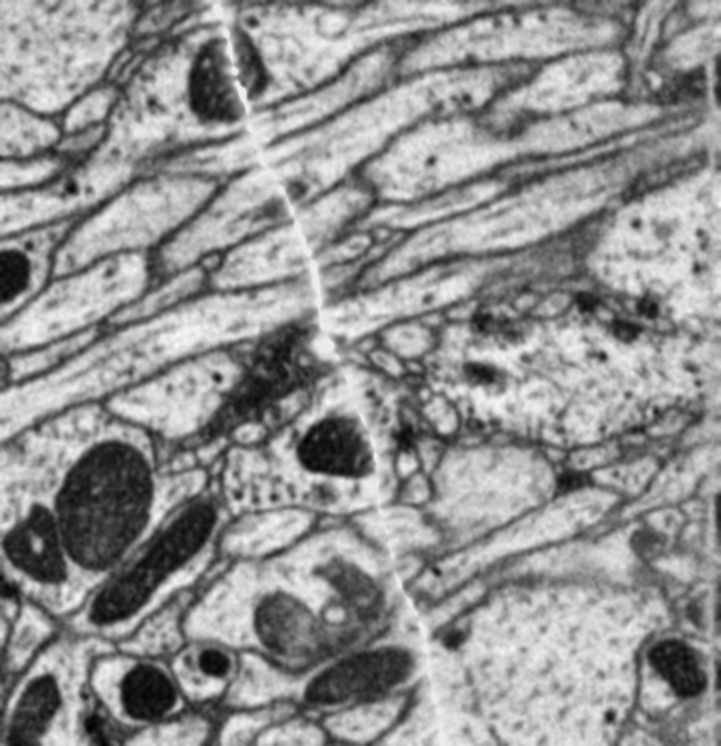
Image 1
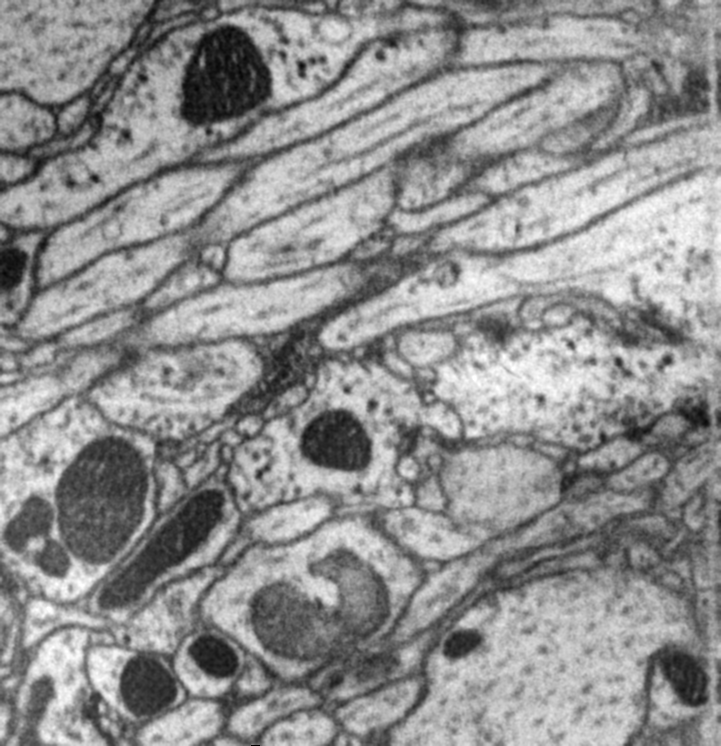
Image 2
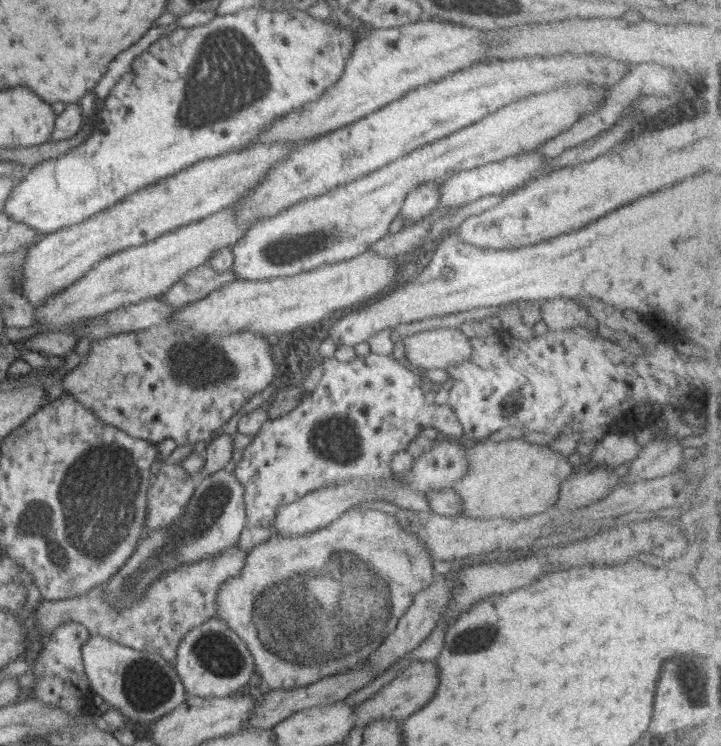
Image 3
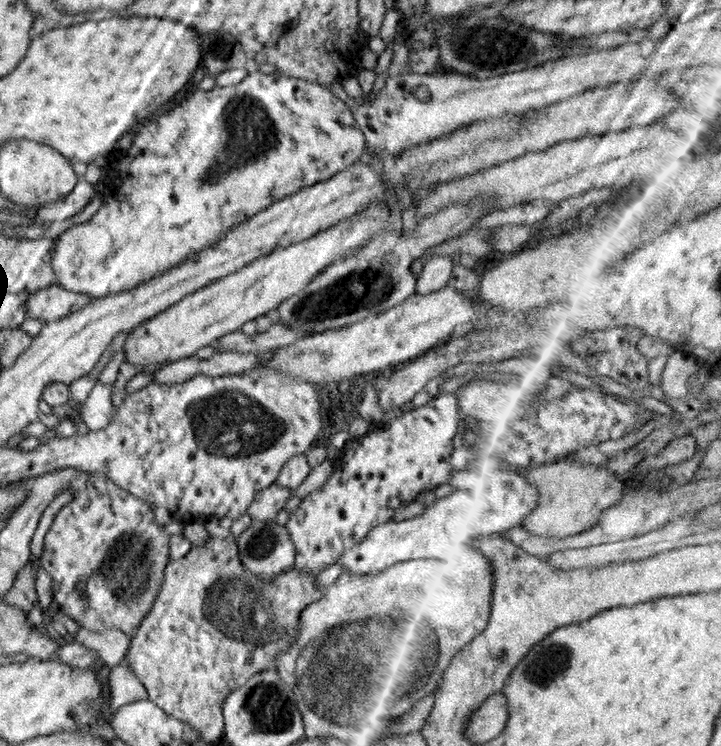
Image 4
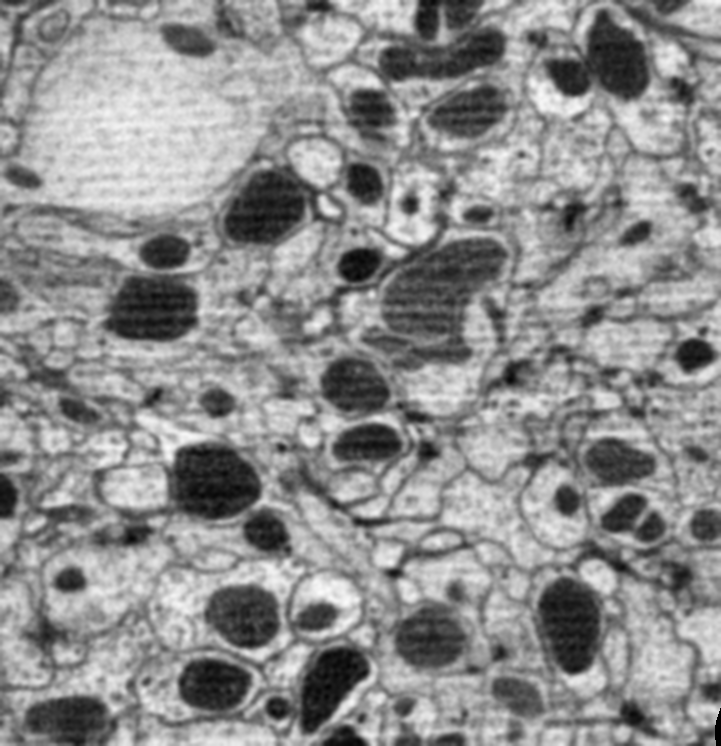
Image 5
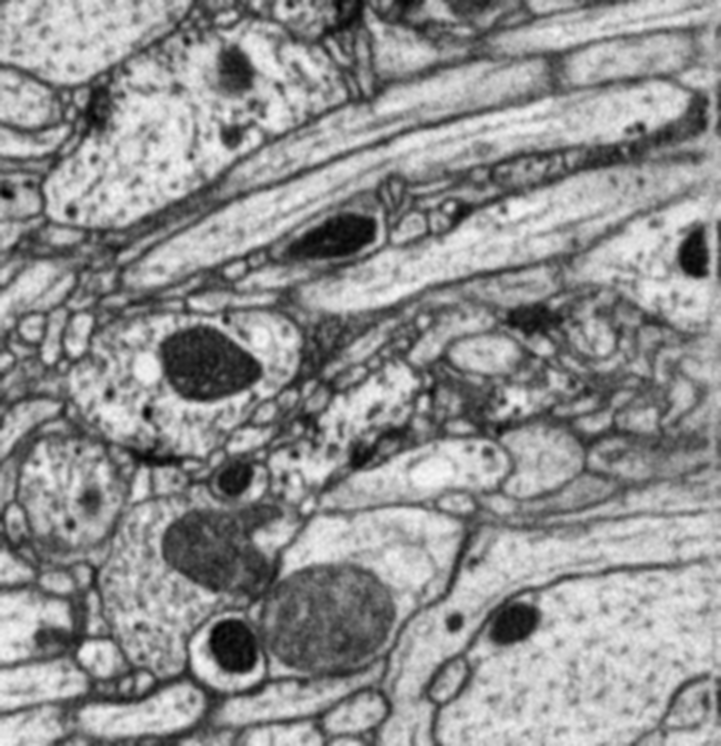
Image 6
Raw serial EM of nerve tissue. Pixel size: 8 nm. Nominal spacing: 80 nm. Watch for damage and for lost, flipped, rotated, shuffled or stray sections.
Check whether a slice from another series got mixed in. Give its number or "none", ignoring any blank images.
5

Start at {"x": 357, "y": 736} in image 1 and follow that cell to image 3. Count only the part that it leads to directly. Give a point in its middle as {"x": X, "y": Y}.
{"x": 413, "y": 690}

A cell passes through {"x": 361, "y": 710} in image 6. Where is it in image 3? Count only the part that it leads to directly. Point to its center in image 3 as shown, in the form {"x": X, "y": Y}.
{"x": 328, "y": 725}

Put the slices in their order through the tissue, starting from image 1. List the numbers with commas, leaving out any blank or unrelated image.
1, 2, 3, 4, 6

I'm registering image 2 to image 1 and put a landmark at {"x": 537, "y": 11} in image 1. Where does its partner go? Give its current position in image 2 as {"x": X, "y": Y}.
{"x": 539, "y": 17}

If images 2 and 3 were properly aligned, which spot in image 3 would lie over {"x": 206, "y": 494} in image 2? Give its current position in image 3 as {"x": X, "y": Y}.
{"x": 206, "y": 494}

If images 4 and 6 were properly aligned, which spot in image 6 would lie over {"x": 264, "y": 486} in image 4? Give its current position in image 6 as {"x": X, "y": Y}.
{"x": 233, "y": 427}

